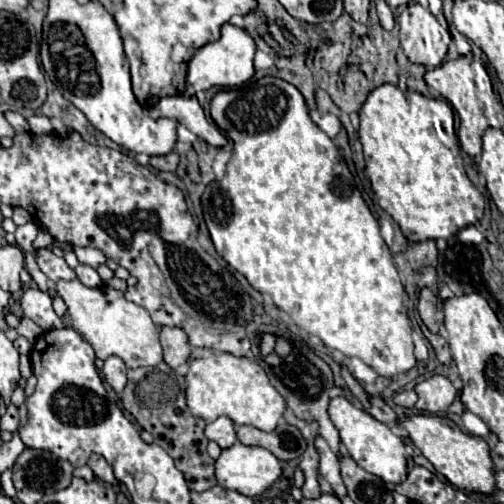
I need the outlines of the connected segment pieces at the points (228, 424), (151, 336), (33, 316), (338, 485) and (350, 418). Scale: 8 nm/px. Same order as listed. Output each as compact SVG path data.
M220 416L214 422L208 422L206 424L206 438L214 440L220 448L232 446L238 440L236 430L234 430L234 422L228 416Z
M78 278L76 280L60 280L56 282L56 292L68 306L68 314L72 318L72 328L82 334L82 338L94 348L100 360L108 356L118 356L124 360L128 368L140 366L158 366L162 362L162 348L158 342L158 328L152 322L150 314L124 298L120 290L114 290L106 284L88 288Z
M30 286L30 288L24 290L20 302L22 302L24 316L30 318L30 320L34 320L44 332L64 326L62 320L52 310L52 298L50 298L50 294L46 294L46 292Z
M316 438L316 450L320 454L320 468L318 468L320 474L330 482L334 494L338 498L344 498L346 488L344 488L344 482L342 482L342 476L340 476L340 464L338 464L336 454L328 448L324 438Z
M336 396L330 400L328 408L330 420L340 432L340 440L346 446L348 454L370 474L380 476L384 482L390 484L400 484L406 478L406 452L404 452L404 442L398 438L386 424L378 422L364 410L356 408L352 402L348 402L344 396Z

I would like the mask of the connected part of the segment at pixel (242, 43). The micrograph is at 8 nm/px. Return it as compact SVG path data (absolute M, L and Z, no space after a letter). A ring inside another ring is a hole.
M224 24L220 40L202 46L190 58L183 95L194 96L199 90L208 90L212 86L224 86L224 88L242 86L254 76L254 54L256 54L256 44L252 36L244 28L238 28L234 24Z

